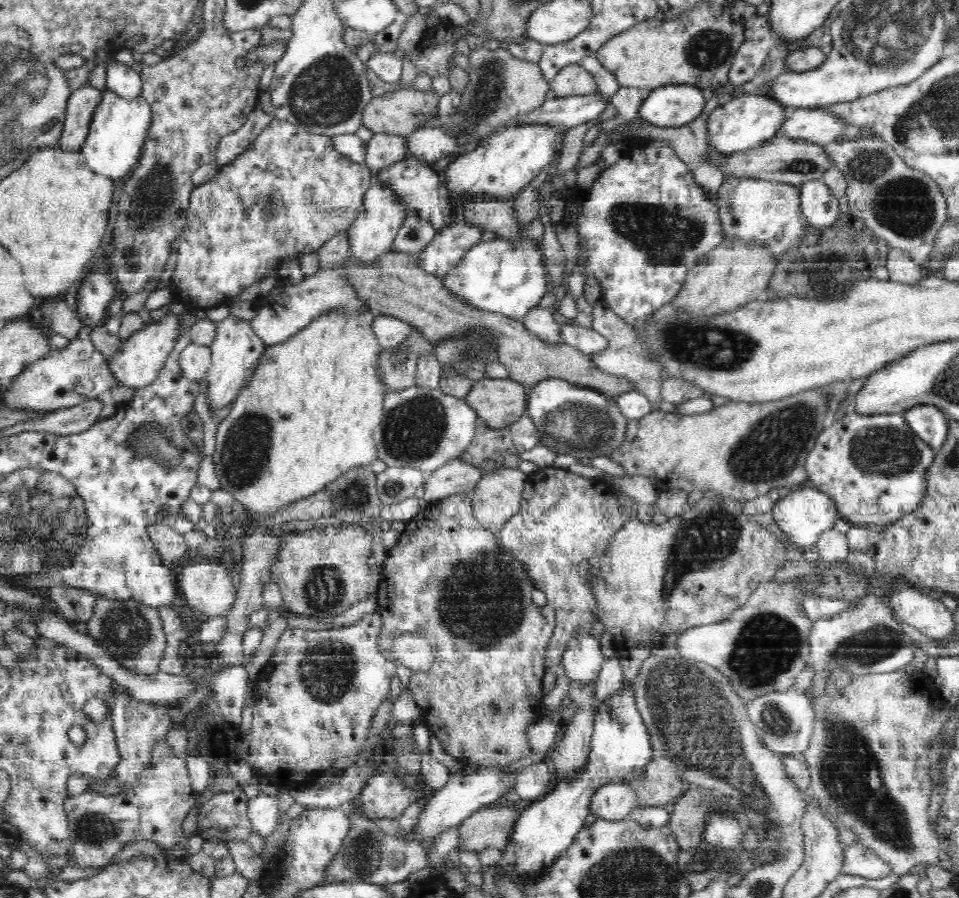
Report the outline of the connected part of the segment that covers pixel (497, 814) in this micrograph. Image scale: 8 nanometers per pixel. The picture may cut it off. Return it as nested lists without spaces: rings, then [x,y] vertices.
[[[513,806],[482,807],[458,826],[458,850],[480,851],[490,847],[504,850],[513,836],[514,824],[521,812]]]

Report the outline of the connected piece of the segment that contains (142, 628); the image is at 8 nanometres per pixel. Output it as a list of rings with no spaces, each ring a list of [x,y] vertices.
[[[98,596],[92,619],[85,622],[87,633],[96,639],[114,660],[136,674],[156,674],[164,650],[168,646],[164,624],[159,612],[152,606],[144,606],[136,600],[108,599]]]

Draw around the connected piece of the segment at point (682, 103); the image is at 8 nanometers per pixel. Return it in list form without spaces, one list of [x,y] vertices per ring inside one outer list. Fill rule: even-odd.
[[[663,85],[646,92],[639,116],[658,127],[679,127],[696,120],[708,96],[691,85]]]

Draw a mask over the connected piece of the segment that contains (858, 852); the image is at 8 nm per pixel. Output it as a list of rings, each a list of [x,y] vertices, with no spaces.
[[[860,843],[844,845],[844,860],[840,870],[849,877],[858,875],[876,879],[884,878],[893,872],[890,865]]]

